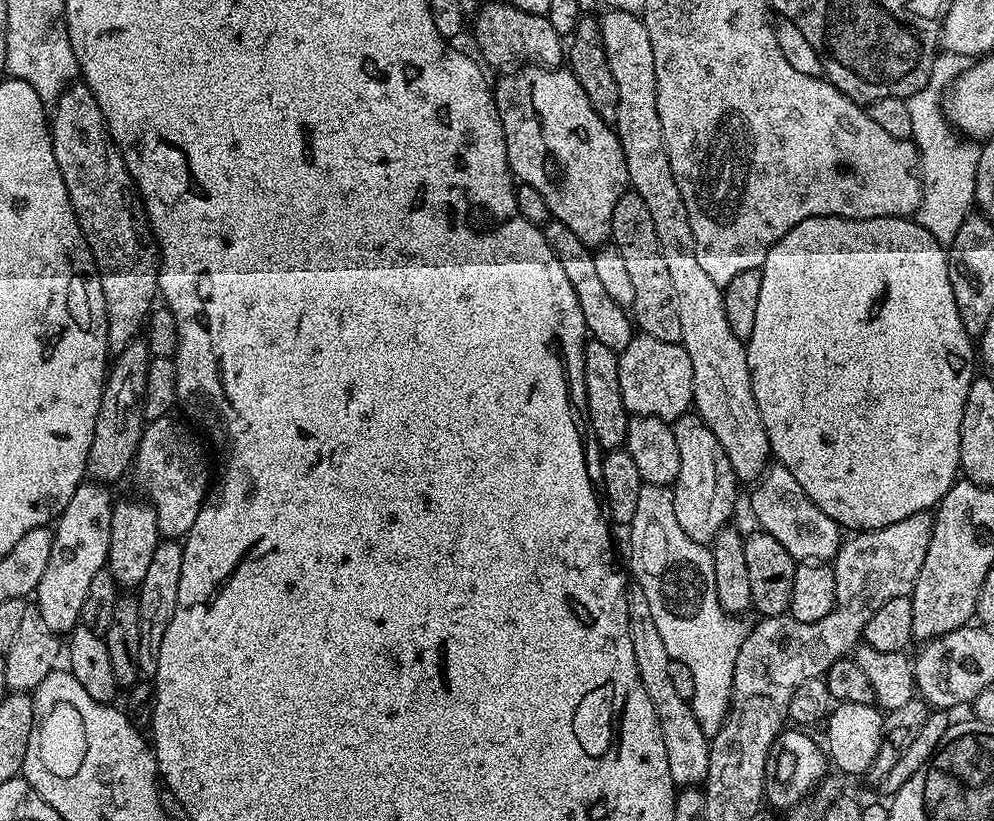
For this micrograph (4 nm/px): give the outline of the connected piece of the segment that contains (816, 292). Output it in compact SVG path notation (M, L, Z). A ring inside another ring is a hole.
M837 214L806 218L806 222L798 222L798 226L787 232L766 254L766 262L760 269L762 291L758 297L758 314L754 317L754 334L750 334L746 342L748 369L754 402L758 402L758 414L762 414L771 455L798 478L798 486L802 486L814 506L830 514L841 529L875 530L935 509L956 483L960 467L962 410L978 372L978 352L973 337L966 334L962 318L958 316L945 245L939 244L930 230L923 228L915 218L895 214L848 218L852 220L845 224L842 217Z

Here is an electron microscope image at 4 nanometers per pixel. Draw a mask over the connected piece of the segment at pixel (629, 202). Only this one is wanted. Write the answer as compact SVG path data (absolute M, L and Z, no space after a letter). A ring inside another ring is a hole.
M625 190L622 198L618 198L612 215L610 240L622 254L634 285L634 302L630 315L635 327L650 338L662 338L662 342L679 344L682 338L682 321L678 318L678 306L674 302L672 279L660 256L658 234L654 234L654 218L637 192Z

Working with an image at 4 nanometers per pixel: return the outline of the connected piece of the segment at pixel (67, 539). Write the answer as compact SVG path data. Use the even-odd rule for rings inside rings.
M94 482L80 484L78 490L74 490L74 498L70 498L70 502L55 521L50 563L46 565L46 574L42 574L42 582L38 582L34 593L35 611L40 613L42 622L54 633L71 633L72 629L80 624L82 601L86 598L90 581L94 579L94 574L105 571L110 550L110 518L114 503L114 496L108 492L111 491L107 487Z

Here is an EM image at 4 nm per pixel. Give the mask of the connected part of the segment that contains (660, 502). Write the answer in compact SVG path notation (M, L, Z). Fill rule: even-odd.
M644 484L638 494L638 510L634 510L634 518L630 525L628 540L632 543L632 572L636 575L635 583L646 594L646 602L650 602L650 610L654 614L654 622L658 625L658 634L662 634L662 642L666 645L666 654L671 660L683 662L694 674L694 698L690 702L694 718L698 718L698 726L702 726L705 734L711 738L718 734L720 725L728 716L732 706L732 679L734 678L734 662L738 658L738 650L746 635L743 619L729 618L718 600L718 590L714 576L714 562L711 551L705 545L694 542L678 526L678 518L674 514L673 489L662 485Z

